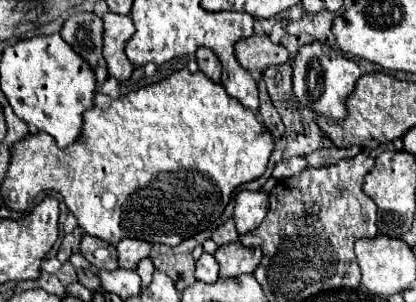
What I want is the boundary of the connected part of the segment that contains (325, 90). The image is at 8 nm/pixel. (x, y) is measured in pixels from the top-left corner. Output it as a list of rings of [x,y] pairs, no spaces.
[[[317,40],[297,50],[297,54],[291,60],[291,66],[293,66],[293,88],[295,88],[297,102],[301,106],[307,106],[317,114],[323,114],[335,120],[345,118],[347,110],[343,102],[353,92],[353,86],[357,78],[361,76],[361,70],[353,60],[345,58],[341,52],[333,50],[329,44]]]

